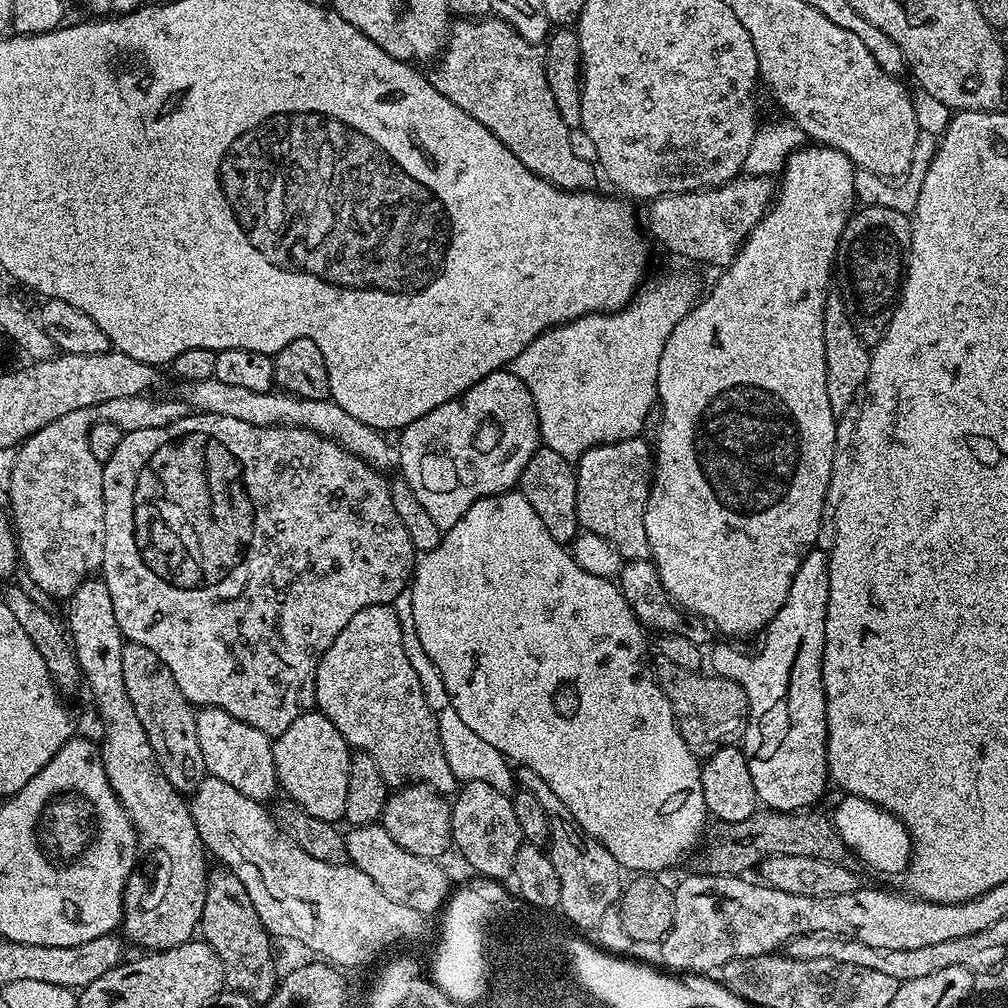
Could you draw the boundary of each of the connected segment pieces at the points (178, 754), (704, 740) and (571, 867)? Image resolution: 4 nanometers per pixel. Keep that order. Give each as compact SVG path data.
M125 643L122 650L122 682L130 702L134 706L134 714L138 714L138 722L142 722L142 730L146 730L146 738L162 766L162 774L170 778L170 786L174 786L179 792L191 794L198 790L198 786L204 780L206 769L202 758L202 746L198 746L198 726L196 725L197 709L178 690L178 682L174 682L174 674L154 650L146 650L146 646Z
M661 659L659 663L660 665L655 665L654 668L655 678L674 710L674 718L678 730L682 734L682 742L686 742L686 746L690 746L690 750L697 758L712 756L719 748L735 745L743 737L744 728L748 725L748 699L742 686L738 686L738 682L715 674L703 676L703 671L691 672L682 666L674 666L674 662L665 659Z
M517 767L514 775L517 785L521 789L529 791L530 794L534 794L545 807L548 817L551 817L556 823L554 836L556 840L560 839L560 848L549 847L547 853L554 862L554 870L558 870L558 882L562 882L559 915L564 915L563 919L569 925L572 923L573 929L594 930L598 926L598 922L602 922L602 914L606 914L606 910L617 907L622 891L620 863L616 861L614 854L610 854L610 850L606 850L606 846L602 846L594 838L585 836L580 831L570 810L566 810L566 806L562 806L562 798L558 798L558 794L554 794L554 790L550 790L550 786L546 782L542 782L542 778L538 778L538 774L534 774L534 770Z

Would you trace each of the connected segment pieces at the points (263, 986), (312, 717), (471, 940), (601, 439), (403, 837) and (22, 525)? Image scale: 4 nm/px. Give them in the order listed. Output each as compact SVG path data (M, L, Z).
M223 866L209 871L206 902L202 906L202 918L198 929L204 943L209 944L224 964L224 983L230 989L243 994L257 1005L263 1006L278 990L276 984L276 960L272 957L273 937L264 929L246 894L246 886L238 882L233 872Z
M319 710L304 712L298 718L282 730L280 736L272 740L272 753L274 754L274 766L276 767L276 779L279 787L286 791L287 799L292 800L306 814L314 814L314 818L322 818L333 822L344 820L344 811L346 810L346 786L350 778L350 745L344 741L342 734Z
M481 876L470 878L472 879L449 893L439 913L438 942L430 972L431 980L450 999L467 1006L485 997L490 984L490 962L486 942L490 926L508 917L520 907L519 901L501 881Z
M676 272L673 276L664 276L661 280L656 280L652 285L650 284L651 283L643 290L637 292L636 295L633 296L632 301L618 312L590 312L582 318L571 320L568 324L560 324L556 328L548 329L547 332L544 332L538 338L534 338L534 342L530 342L530 346L526 346L526 350L522 350L522 354L518 354L518 358L512 360L510 371L525 384L534 398L534 406L536 407L538 422L540 423L540 438L543 447L562 454L562 458L575 462L579 460L584 453L591 450L591 448L596 448L600 444L609 444L610 442L618 442L626 438L640 436L641 433L643 433L644 423L647 422L648 415L651 414L652 408L654 412L654 409L657 407L658 361L662 359L662 346L666 346L666 338L670 338L674 326L678 326L678 322L682 322L682 318L686 318L688 311L696 307L701 292L699 286L696 285L695 278L687 276L684 272Z
M410 784L393 791L389 795L386 806L384 807L382 823L390 834L390 838L394 838L394 842L398 842L398 846L402 846L410 854L418 854L419 856L427 856L429 858L440 858L440 855L447 848L451 849L453 847L451 803L441 793L436 792L433 788L429 788L427 784Z
M145 394L143 396L131 396L130 398L110 398L110 402L102 402L93 408L83 408L82 410L70 410L70 414L62 414L62 418L58 418L54 422L50 422L50 426L42 426L42 430L38 430L31 438L19 445L18 451L15 453L12 462L12 473L10 474L10 482L6 489L8 500L12 503L10 507L10 519L14 525L14 537L18 545L18 560L28 571L28 576L45 592L48 596L61 596L67 598L74 594L74 590L78 590L78 586L82 586L84 580L89 579L93 574L100 572L102 566L102 554L104 553L104 543L106 542L106 522L104 521L104 499L102 498L102 478L99 474L94 474L94 461L90 454L90 430L99 420L106 422L114 422L114 426L118 426L123 432L133 432L134 430L142 430L143 428L161 428L162 426L170 426L170 422L178 422L182 418L186 418L190 414L190 409L186 401L173 398L173 400L155 400L155 395Z

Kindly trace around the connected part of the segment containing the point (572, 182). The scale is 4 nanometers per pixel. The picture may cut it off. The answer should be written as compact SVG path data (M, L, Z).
M460 18L451 25L448 43L435 65L436 73L431 73L433 86L458 110L466 110L470 118L482 122L526 170L538 174L546 182L556 188L563 188L569 192L592 190L597 187L596 176L598 168L595 163L582 161L573 153L568 137L570 129L566 122L562 122L562 114L558 114L558 106L554 106L554 94L550 94L550 82L546 82L546 66L544 54L540 44L532 44L514 26L505 20L495 18Z

